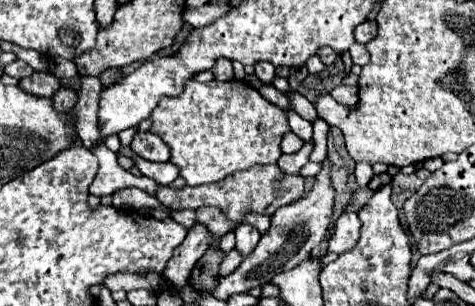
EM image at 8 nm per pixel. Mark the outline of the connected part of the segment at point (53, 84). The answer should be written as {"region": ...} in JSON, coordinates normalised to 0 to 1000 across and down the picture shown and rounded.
{"region":[[[67,239],[42,265],[42,291],[80,317],[109,317],[126,291],[126,258],[109,239]]]}

